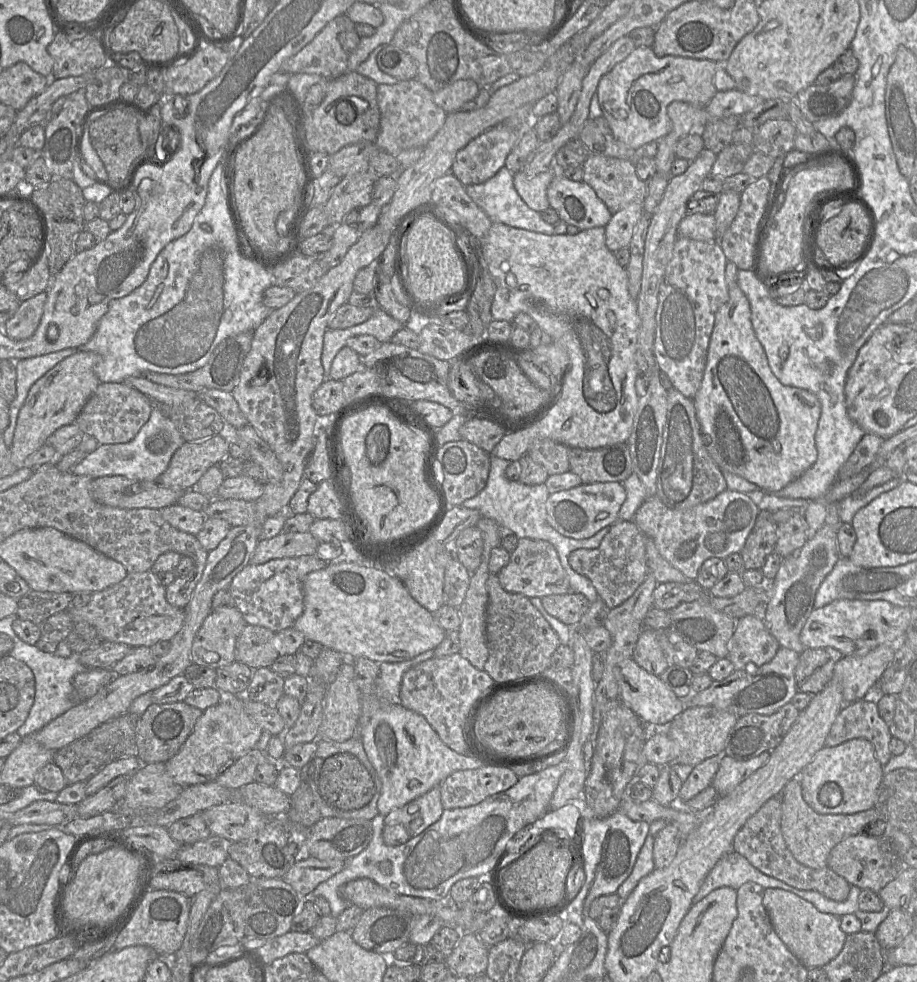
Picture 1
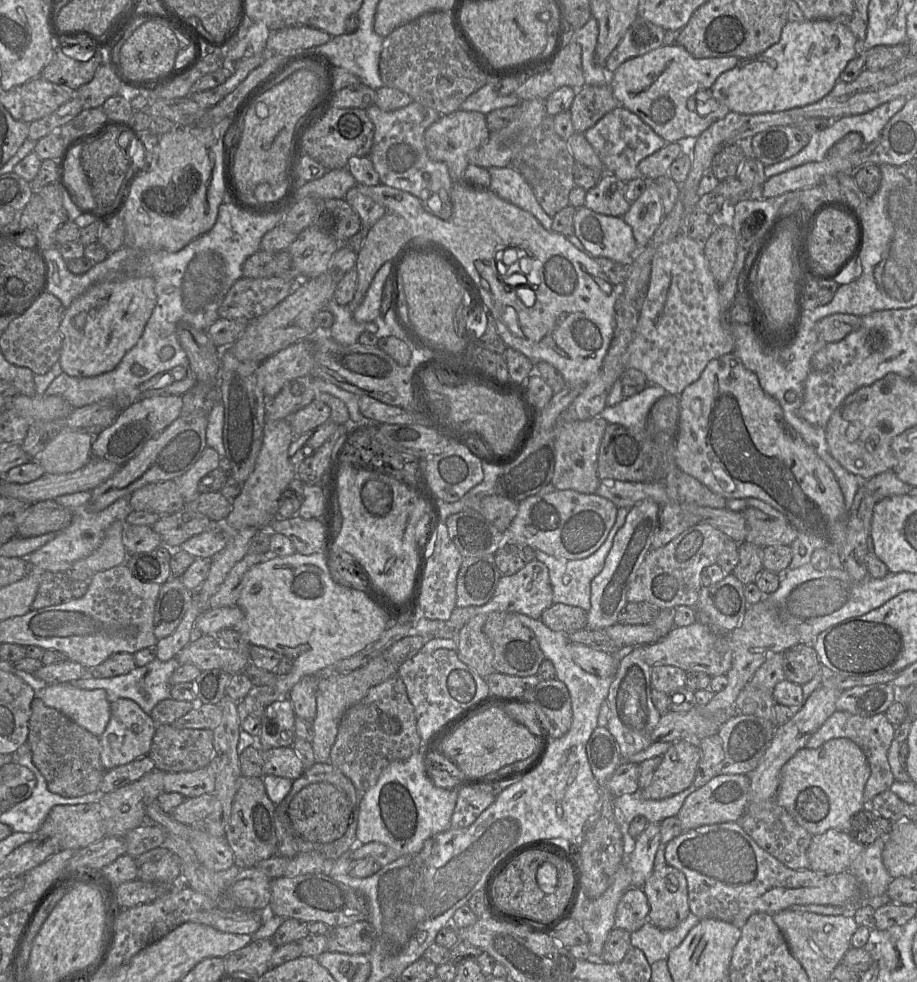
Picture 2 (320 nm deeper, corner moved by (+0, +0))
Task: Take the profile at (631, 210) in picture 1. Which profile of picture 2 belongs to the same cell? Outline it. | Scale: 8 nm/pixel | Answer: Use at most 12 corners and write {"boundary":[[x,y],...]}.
{"boundary":[[654,182],[622,218],[631,226],[638,250],[664,218]]}

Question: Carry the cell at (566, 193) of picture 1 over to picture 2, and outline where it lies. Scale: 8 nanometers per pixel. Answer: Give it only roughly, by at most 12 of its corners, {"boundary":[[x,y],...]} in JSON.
{"boundary":[[576,208],[574,235],[592,257],[629,264],[638,251],[622,217]]}

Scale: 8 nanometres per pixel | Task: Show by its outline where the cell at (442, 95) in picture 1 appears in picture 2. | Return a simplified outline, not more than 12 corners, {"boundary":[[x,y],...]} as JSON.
{"boundary":[[459,109],[424,133],[428,157],[464,182],[468,153],[486,144],[485,114]]}

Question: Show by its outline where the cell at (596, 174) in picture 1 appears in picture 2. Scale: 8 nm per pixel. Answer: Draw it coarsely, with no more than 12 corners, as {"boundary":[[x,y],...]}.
{"boundary":[[605,173],[586,191],[584,206],[623,217],[631,205],[625,186]]}

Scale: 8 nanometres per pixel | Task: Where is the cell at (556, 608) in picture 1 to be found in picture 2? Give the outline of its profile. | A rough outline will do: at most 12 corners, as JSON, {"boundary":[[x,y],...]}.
{"boundary":[[553,603],[540,620],[569,634],[587,627],[580,607]]}

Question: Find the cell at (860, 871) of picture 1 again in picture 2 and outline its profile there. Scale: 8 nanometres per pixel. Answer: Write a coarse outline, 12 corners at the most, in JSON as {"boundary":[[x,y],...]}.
{"boundary":[[847,831],[812,837],[809,868],[848,871],[864,847]]}

